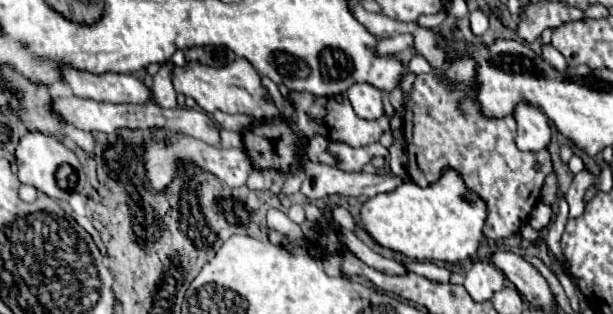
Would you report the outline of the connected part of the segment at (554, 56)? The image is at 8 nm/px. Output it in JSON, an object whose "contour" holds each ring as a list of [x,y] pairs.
{"contour":[[[542,46],[542,48],[544,48],[544,60],[546,60],[548,64],[552,64],[556,70],[566,70],[566,68],[568,68],[564,56],[562,56],[558,50],[554,50],[552,46]]]}

